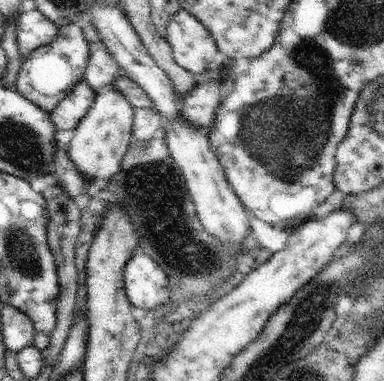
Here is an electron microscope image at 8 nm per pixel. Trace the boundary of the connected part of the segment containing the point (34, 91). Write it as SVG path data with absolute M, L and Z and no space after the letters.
M71 23L59 28L56 37L45 46L39 47L27 58L23 59L18 79L16 91L29 102L38 106L44 112L50 114L52 110L62 101L72 90L83 80L89 62L88 42L84 39L83 29L78 24Z

